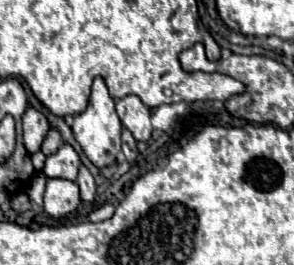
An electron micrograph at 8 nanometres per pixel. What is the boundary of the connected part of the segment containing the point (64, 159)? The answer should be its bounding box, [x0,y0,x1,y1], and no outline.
[42,143,80,181]

